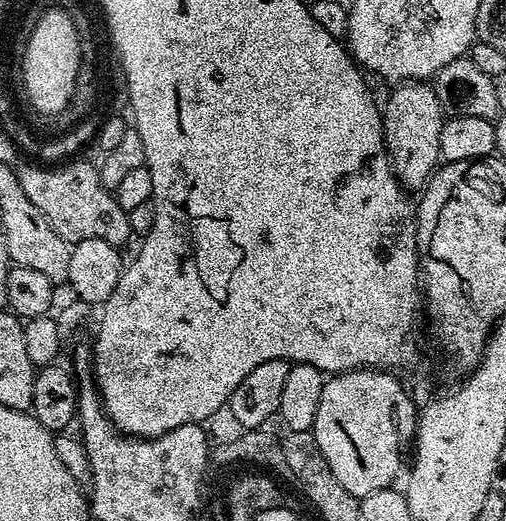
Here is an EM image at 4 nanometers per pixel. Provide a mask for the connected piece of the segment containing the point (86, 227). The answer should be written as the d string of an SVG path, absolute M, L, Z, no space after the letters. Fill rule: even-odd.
M77 157L60 165L37 166L41 167L16 168L19 185L23 185L27 201L47 217L47 225L51 225L65 243L72 245L84 239L102 239L112 247L124 248L124 243L133 235L129 213L118 205L116 194L101 184L101 172L94 164L92 167Z

